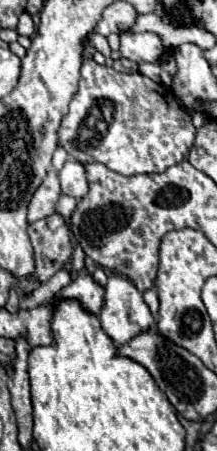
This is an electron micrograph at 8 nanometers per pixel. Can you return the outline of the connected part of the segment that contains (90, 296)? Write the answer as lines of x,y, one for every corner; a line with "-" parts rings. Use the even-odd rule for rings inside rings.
91,275
75,279
69,287
65,287
61,293
55,295
55,299
79,299
85,309
91,313
99,313
103,305
103,289
93,281

